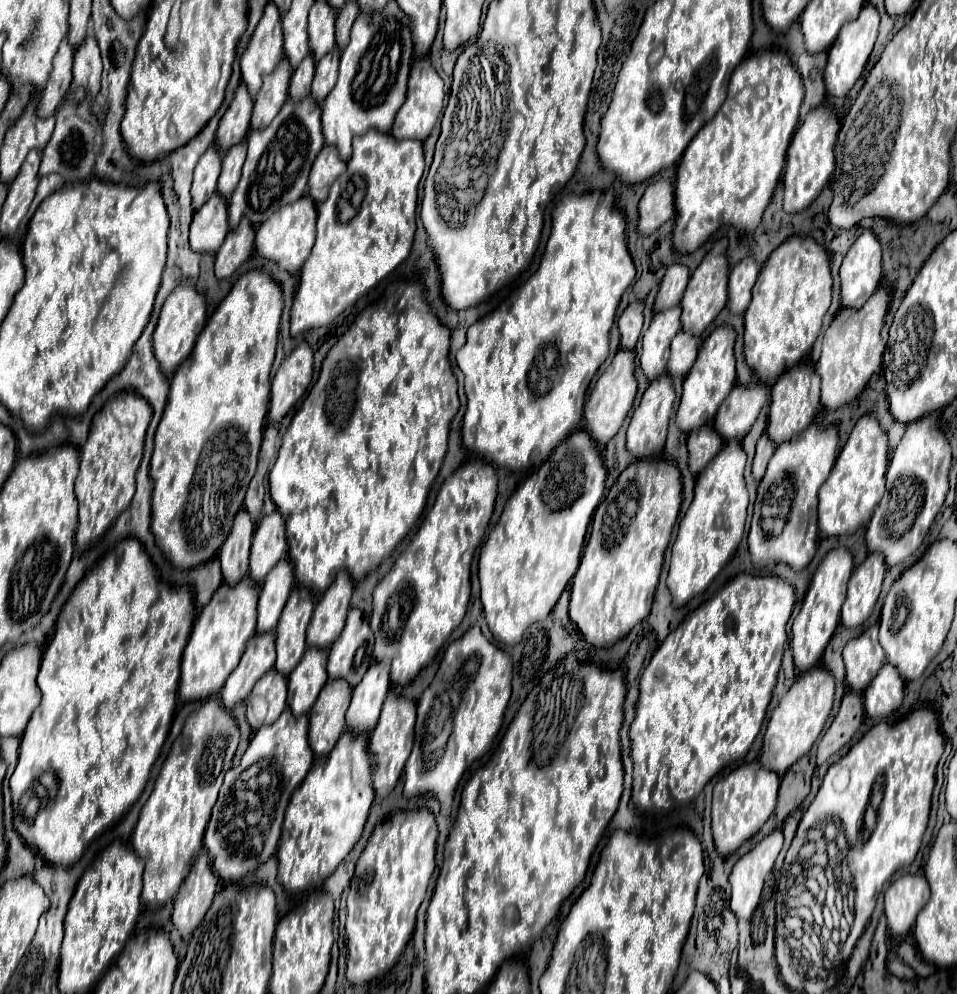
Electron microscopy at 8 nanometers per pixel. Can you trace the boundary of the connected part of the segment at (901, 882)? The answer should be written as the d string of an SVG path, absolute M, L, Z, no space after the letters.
M922 873L896 879L884 895L884 913L892 935L904 935L916 921L918 911L928 903L930 887Z

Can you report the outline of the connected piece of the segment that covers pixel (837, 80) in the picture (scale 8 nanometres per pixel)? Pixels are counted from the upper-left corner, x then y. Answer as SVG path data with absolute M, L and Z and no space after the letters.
M864 5L858 19L844 23L834 45L828 51L828 65L826 65L826 71L824 71L824 83L826 83L826 89L828 89L830 95L844 97L854 87L856 79L864 71L866 61L872 53L872 47L874 47L874 41L876 41L876 35L878 35L878 23L880 23L880 17L878 17L878 11L876 11L874 5Z

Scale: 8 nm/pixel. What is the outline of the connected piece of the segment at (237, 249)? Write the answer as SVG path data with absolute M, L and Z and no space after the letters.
M242 217L240 225L226 235L226 241L216 253L216 279L226 279L230 277L250 255L254 249L254 229L248 223L248 219Z

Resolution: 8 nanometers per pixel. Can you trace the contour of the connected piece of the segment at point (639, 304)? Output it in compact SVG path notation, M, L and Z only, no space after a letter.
M634 299L628 303L626 311L620 315L618 319L618 329L620 329L620 347L624 349L634 349L636 347L636 341L640 337L640 331L642 331L642 311L644 311L644 301L640 299Z

